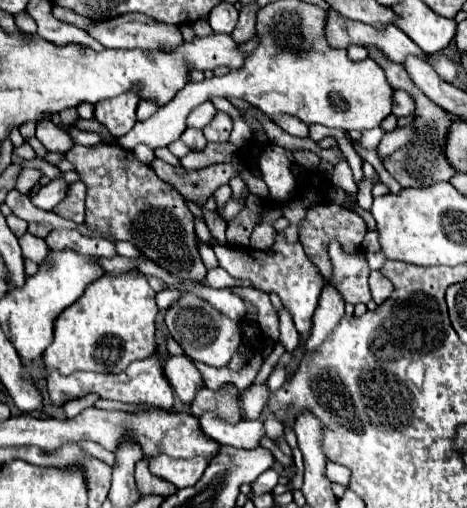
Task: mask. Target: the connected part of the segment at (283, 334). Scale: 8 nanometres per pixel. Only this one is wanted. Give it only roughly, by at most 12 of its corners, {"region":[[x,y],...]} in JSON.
{"region":[[286,308],[280,310],[280,342],[296,350],[300,336]]}

